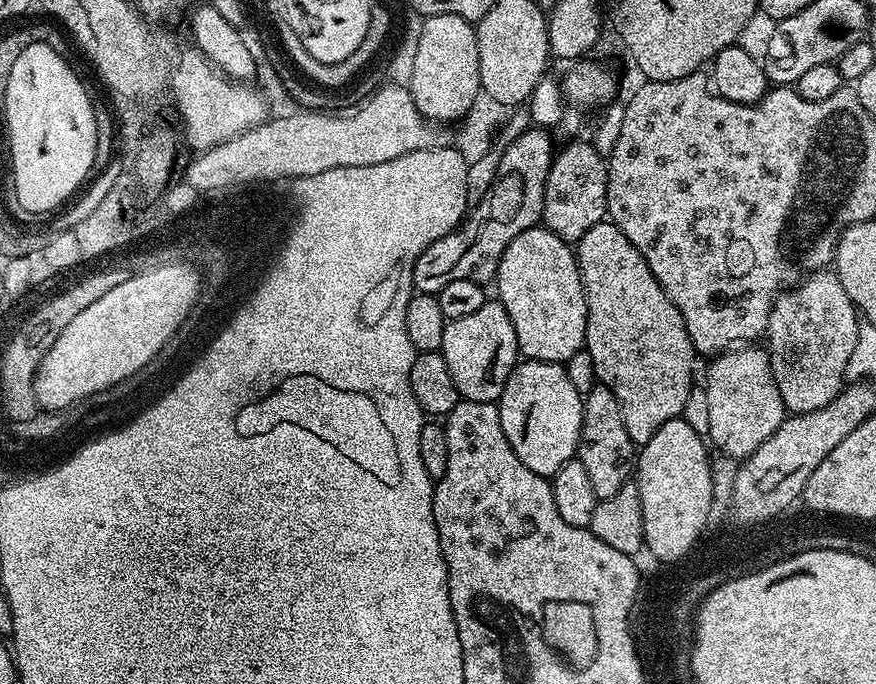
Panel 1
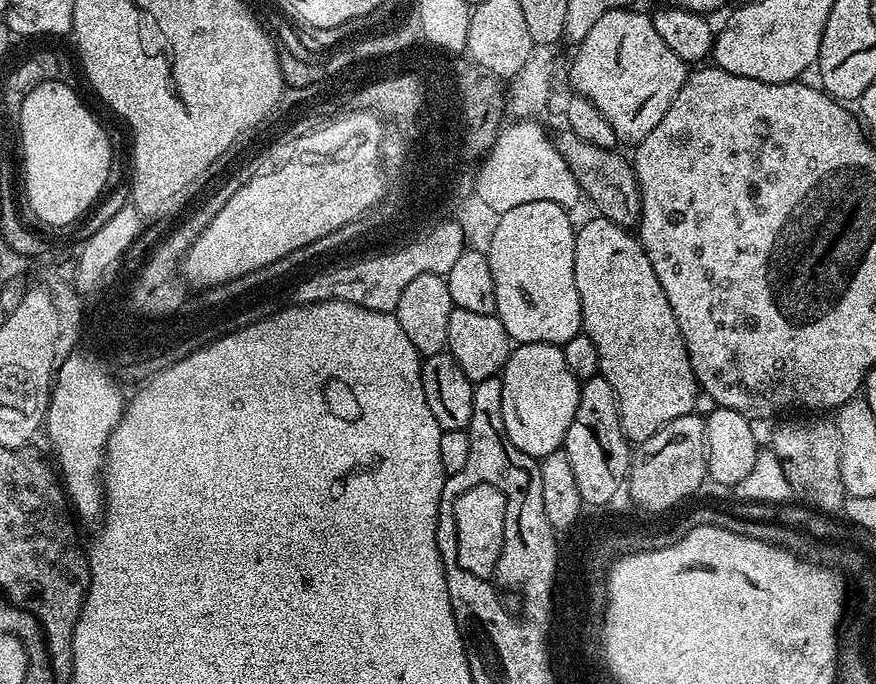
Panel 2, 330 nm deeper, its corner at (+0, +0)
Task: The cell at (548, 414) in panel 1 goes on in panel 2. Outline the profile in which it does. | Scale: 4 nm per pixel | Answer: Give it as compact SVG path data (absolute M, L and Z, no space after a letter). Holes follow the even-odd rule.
M516 344L508 354L502 375L502 422L506 422L506 434L510 434L510 442L522 450L522 454L543 458L552 452L559 452L564 447L566 430L570 430L570 422L574 422L574 410L578 410L581 381L570 374L570 366L566 366L564 349L559 344Z

